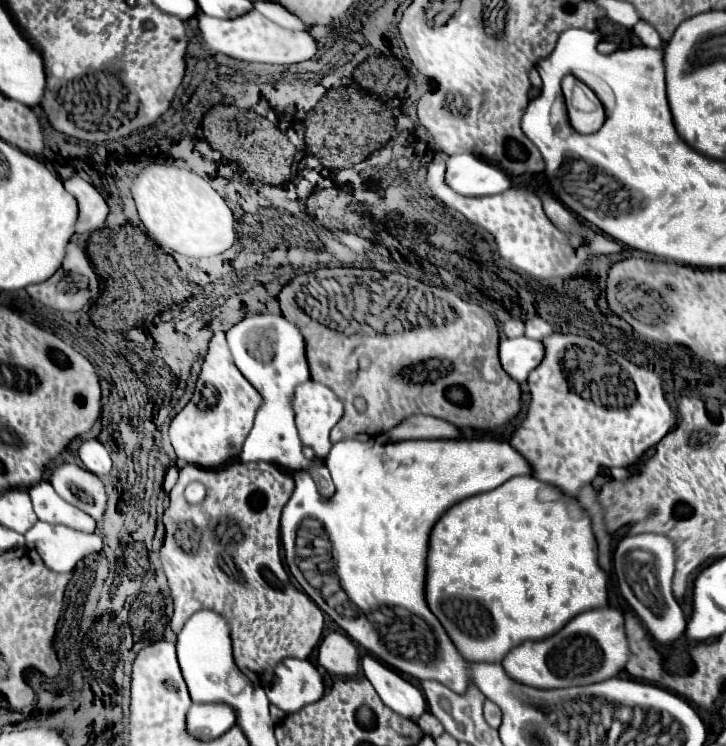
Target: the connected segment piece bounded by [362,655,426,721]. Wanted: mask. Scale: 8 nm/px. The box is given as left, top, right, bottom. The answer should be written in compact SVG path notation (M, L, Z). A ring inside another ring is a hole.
M370 655L362 659L362 671L366 679L374 685L380 699L398 715L418 721L420 715L426 713L424 693L410 681L400 677L396 671L388 669Z

